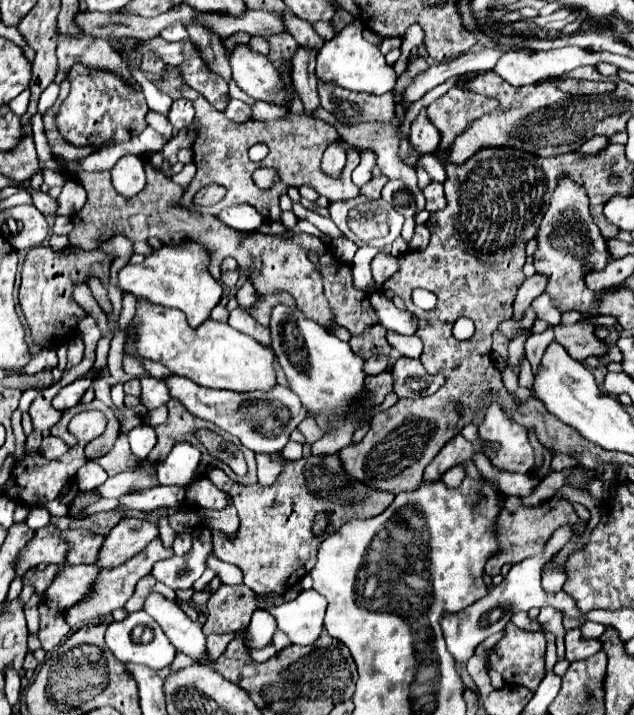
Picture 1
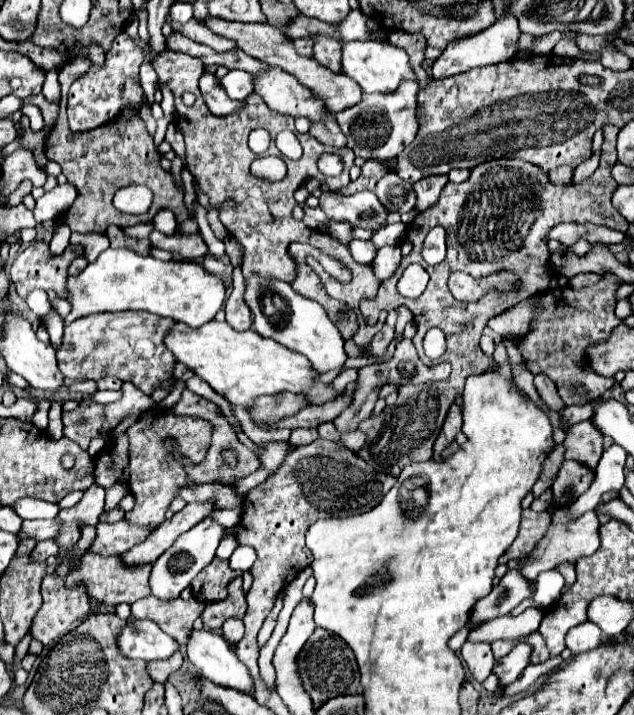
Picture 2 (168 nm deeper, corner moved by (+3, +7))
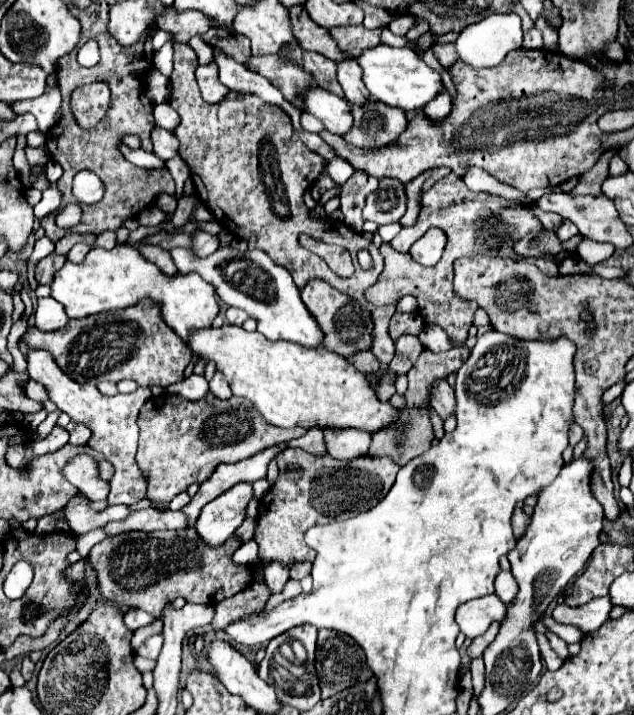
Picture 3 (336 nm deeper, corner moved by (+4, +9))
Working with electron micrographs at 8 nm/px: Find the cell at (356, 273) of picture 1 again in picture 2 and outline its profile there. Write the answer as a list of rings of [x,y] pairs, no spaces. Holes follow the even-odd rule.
[[[399,221],[399,223],[393,223],[385,229],[379,229],[375,235],[373,235],[373,243],[377,247],[383,247],[383,245],[399,245],[405,237],[405,225]]]

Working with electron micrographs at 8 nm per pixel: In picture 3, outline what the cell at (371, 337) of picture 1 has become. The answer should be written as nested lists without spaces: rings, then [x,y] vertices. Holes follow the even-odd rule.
[[[398,313],[392,317],[390,321],[390,337],[396,341],[400,335],[410,333],[410,335],[418,335],[422,331],[422,319],[418,313]]]

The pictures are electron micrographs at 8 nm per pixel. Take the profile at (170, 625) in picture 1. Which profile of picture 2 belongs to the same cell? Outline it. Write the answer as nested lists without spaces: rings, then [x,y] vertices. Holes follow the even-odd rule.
[[[193,629],[187,645],[187,657],[195,669],[215,685],[245,693],[253,689],[249,669],[239,661],[235,651],[231,651],[231,643],[217,631]]]

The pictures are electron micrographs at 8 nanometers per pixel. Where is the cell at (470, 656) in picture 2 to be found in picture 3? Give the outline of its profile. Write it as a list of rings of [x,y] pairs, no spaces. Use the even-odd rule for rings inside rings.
[[[492,623],[484,635],[480,635],[480,637],[472,639],[472,643],[470,643],[470,647],[468,647],[468,657],[470,657],[470,659],[482,657],[484,649],[486,649],[494,639],[496,639],[498,629],[500,629],[500,625],[498,625],[498,623]]]

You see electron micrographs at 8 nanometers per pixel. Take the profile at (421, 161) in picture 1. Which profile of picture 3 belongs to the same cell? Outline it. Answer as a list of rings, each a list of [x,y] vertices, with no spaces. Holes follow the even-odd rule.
[[[468,169],[468,173],[464,173],[462,181],[466,183],[466,187],[470,191],[488,191],[488,193],[496,193],[496,195],[502,195],[502,197],[508,197],[508,199],[514,199],[514,189],[508,187],[508,185],[500,185],[500,181],[496,181],[496,177],[492,177],[490,173],[482,171],[482,169]]]

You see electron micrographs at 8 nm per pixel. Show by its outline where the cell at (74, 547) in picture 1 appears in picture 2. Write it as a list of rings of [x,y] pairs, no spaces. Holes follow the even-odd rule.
[[[129,521],[125,523],[99,523],[97,525],[97,539],[91,547],[93,553],[99,555],[121,555],[125,551],[129,551],[131,547],[143,543],[143,539],[147,539],[153,531],[157,529],[157,525],[147,525],[147,527],[139,527],[139,525],[131,525]]]

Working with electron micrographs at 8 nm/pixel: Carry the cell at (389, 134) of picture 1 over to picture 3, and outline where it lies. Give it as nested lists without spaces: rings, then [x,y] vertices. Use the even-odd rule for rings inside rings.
[[[368,101],[366,105],[352,105],[354,127],[344,139],[356,147],[384,147],[408,127],[406,113],[396,107],[388,107],[380,101]]]

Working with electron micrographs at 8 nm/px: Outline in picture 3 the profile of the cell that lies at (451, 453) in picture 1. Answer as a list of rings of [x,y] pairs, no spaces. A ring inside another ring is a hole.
[[[436,381],[432,387],[432,409],[446,421],[450,415],[456,413],[456,399],[454,399],[454,389],[448,385],[448,381]]]

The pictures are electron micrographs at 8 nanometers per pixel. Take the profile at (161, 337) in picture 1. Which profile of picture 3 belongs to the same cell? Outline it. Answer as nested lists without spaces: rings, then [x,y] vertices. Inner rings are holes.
[[[236,325],[208,327],[192,333],[188,345],[202,361],[214,361],[236,397],[248,399],[260,415],[276,427],[356,427],[368,433],[396,419],[390,403],[378,401],[366,381],[342,355],[324,347],[306,349],[288,341],[268,341],[262,333],[248,333]]]

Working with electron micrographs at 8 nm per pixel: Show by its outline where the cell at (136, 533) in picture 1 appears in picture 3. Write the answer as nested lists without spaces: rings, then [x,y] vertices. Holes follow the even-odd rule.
[[[208,393],[204,399],[198,401],[186,401],[178,395],[160,395],[152,397],[150,401],[144,403],[140,409],[138,417],[138,427],[140,427],[140,441],[138,441],[138,453],[136,453],[136,463],[140,471],[144,471],[144,477],[148,479],[148,495],[146,499],[152,501],[154,509],[164,509],[178,493],[186,491],[188,485],[192,483],[202,483],[206,481],[216,465],[224,463],[236,463],[244,457],[250,457],[252,453],[258,453],[262,449],[268,449],[272,445],[288,443],[294,437],[302,437],[304,429],[280,429],[268,425],[262,415],[244,399],[232,397],[230,401],[220,401],[212,393]]]

